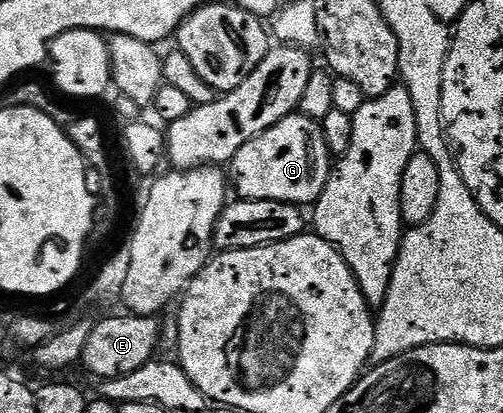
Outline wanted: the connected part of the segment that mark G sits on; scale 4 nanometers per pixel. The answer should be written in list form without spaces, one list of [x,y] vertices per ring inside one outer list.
[[[295,111],[284,119],[280,119],[280,123],[268,127],[268,131],[256,135],[248,143],[244,143],[244,147],[240,147],[240,151],[236,151],[236,155],[228,163],[228,177],[232,182],[233,192],[235,189],[238,192],[235,194],[241,200],[268,199],[280,203],[292,203],[299,207],[310,207],[324,191],[330,178],[331,168],[332,154],[322,134],[321,124],[313,121],[311,117],[305,117],[302,113]]]

